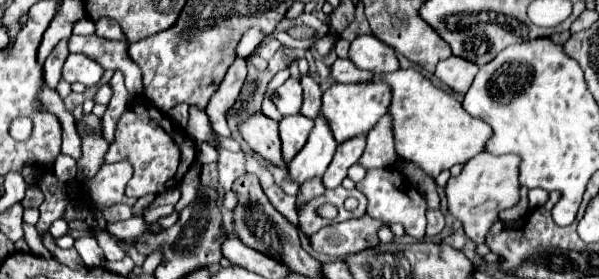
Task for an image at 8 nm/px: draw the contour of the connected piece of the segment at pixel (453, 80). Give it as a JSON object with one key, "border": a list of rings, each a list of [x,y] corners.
{"border":[[[449,56],[445,60],[441,60],[437,64],[437,70],[435,70],[435,76],[445,84],[449,86],[451,90],[455,92],[461,92],[465,94],[477,74],[477,66],[463,60],[463,58],[455,58],[455,56]]]}

